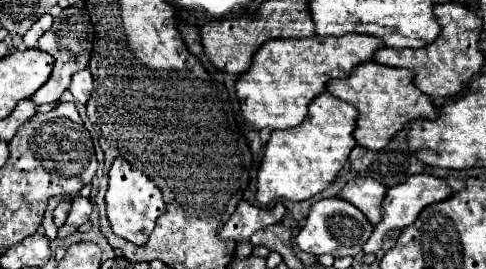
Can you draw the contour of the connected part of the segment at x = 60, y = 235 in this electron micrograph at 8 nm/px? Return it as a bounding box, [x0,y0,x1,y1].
[57,197,93,239]

